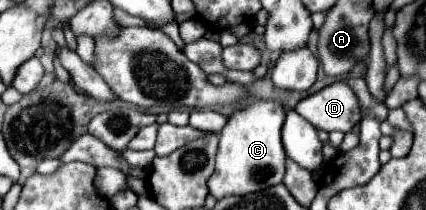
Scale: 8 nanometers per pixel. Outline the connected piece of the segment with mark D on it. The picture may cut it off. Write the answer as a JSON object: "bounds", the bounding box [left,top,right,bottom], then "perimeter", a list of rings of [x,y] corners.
{"bounds":[295,81,361,131],"perimeter":[[[335,81],[321,91],[307,95],[295,111],[321,131],[351,131],[361,121],[359,101],[345,81]]]}

